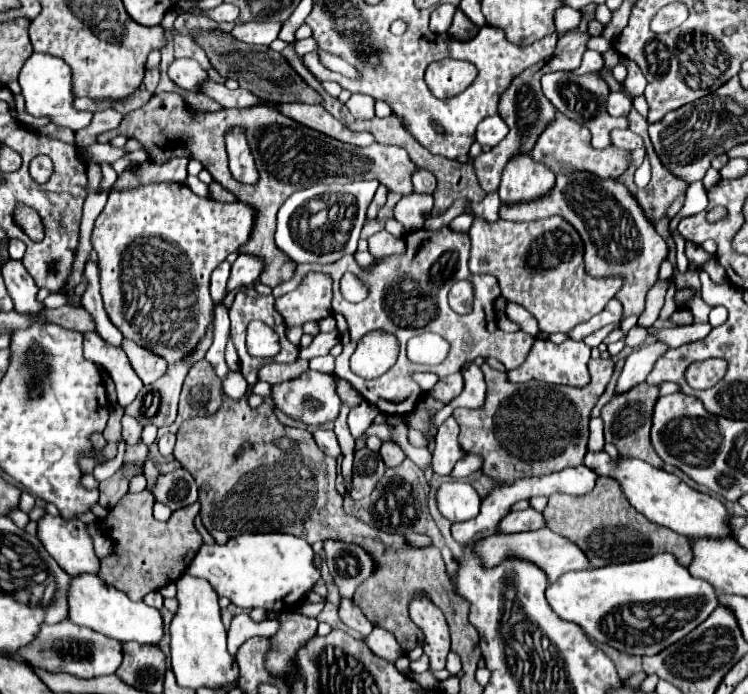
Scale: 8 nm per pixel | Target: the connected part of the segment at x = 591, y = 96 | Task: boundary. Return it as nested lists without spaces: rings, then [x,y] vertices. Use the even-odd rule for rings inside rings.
[[[556,71],[546,73],[542,77],[542,91],[552,101],[552,105],[566,115],[568,119],[584,125],[592,133],[592,145],[596,149],[604,149],[610,145],[610,131],[612,129],[628,129],[628,117],[612,117],[606,111],[606,97],[610,93],[606,81],[600,77],[600,73],[584,73],[576,75],[572,71]]]

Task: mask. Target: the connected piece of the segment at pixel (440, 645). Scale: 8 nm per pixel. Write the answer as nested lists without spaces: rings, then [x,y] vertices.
[[[416,593],[410,601],[410,619],[424,633],[424,653],[430,657],[430,671],[444,669],[450,651],[450,635],[444,613],[426,593]]]

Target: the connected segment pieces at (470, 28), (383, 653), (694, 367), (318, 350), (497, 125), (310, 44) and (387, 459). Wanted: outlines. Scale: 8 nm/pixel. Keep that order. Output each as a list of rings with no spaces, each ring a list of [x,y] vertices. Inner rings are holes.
[[[456,9],[454,19],[452,19],[452,25],[450,25],[450,29],[448,29],[448,37],[456,39],[456,41],[470,41],[470,39],[474,39],[476,35],[478,35],[476,25],[474,25],[460,9]]]
[[[374,627],[374,631],[368,635],[368,647],[378,657],[384,657],[390,663],[396,663],[396,659],[404,655],[404,651],[402,651],[402,647],[398,647],[396,639],[388,631],[378,629],[378,627]]]
[[[724,359],[694,361],[688,365],[684,379],[692,389],[708,389],[726,375],[726,369],[728,369],[728,363],[724,363]]]
[[[332,331],[332,333],[318,333],[318,335],[314,337],[312,345],[300,351],[300,357],[312,359],[312,357],[318,357],[318,355],[326,355],[336,343],[338,343],[338,331]]]
[[[492,115],[478,125],[476,141],[482,146],[496,147],[506,137],[506,133],[508,133],[508,127],[506,127],[505,121],[502,121],[502,117]]]
[[[308,37],[308,39],[302,39],[302,41],[296,41],[296,53],[300,53],[300,57],[304,57],[306,53],[310,51],[318,51],[318,43],[314,37]]]
[[[382,443],[380,455],[382,455],[382,461],[386,463],[386,467],[398,467],[406,459],[404,451],[394,443]]]

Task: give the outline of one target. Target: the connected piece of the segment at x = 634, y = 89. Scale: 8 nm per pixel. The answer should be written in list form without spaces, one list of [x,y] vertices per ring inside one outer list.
[[[620,57],[620,63],[622,63],[622,65],[628,69],[628,77],[626,77],[626,81],[624,81],[626,91],[628,91],[632,97],[634,97],[634,95],[644,93],[646,79],[644,79],[644,75],[642,75],[640,67],[638,67],[634,61],[630,61],[628,57]]]

